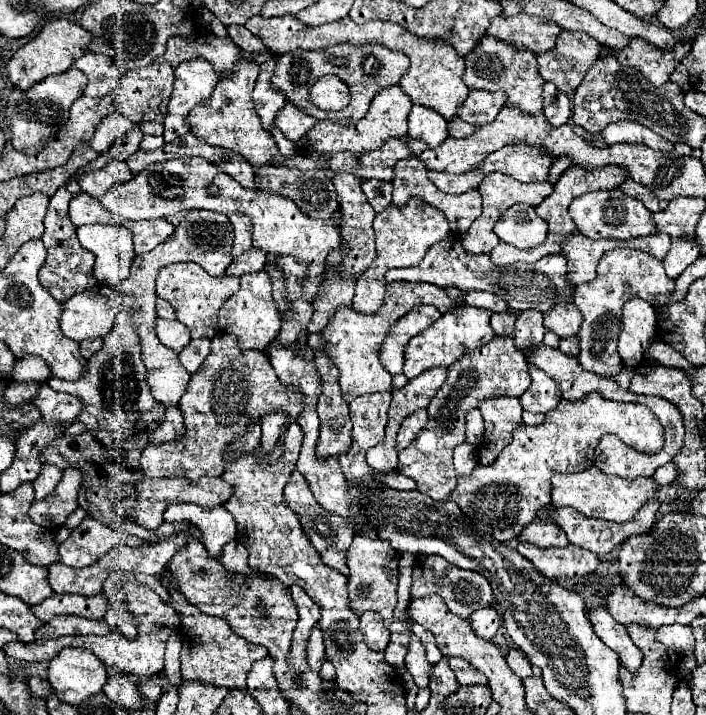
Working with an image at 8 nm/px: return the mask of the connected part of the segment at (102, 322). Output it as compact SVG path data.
M98 283L90 291L82 291L62 305L60 331L76 343L90 337L106 337L120 305L122 297L118 291Z

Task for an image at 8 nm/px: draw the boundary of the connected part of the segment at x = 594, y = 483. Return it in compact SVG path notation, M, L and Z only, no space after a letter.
M588 467L582 473L574 475L554 475L552 479L552 505L554 507L574 507L578 513L586 517L598 517L606 521L630 521L638 509L650 501L658 499L660 503L668 505L677 498L677 488L674 484L658 485L650 477L638 477L638 479L618 479L612 475L602 473L598 467Z

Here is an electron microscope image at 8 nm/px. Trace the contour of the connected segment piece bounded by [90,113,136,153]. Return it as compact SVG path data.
M110 113L96 127L94 137L90 139L92 149L96 153L106 153L114 141L118 141L122 135L126 135L126 131L130 131L130 127L136 127L136 123L132 123L130 119L126 119L120 113Z

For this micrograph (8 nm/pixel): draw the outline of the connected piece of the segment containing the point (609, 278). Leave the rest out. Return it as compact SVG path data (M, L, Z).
M636 249L610 251L600 259L598 277L590 283L582 283L574 289L574 305L580 309L584 321L578 331L580 355L578 361L586 371L594 371L602 377L614 377L622 371L622 359L616 351L620 325L622 325L622 305L628 299L644 299L652 307L662 307L674 293L674 279L664 273L662 261L654 259Z

